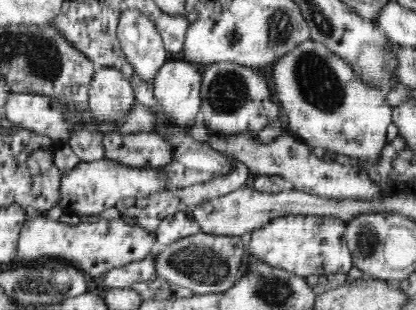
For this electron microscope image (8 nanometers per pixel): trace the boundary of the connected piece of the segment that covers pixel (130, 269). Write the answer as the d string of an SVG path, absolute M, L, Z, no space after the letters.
M158 247L139 262L129 263L110 270L109 273L105 274L105 278L99 284L96 293L101 293L107 289L128 288L136 283L148 282L153 279L155 277L153 258L155 258L157 250Z

